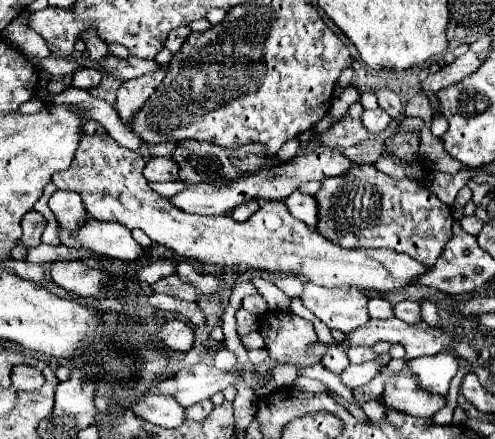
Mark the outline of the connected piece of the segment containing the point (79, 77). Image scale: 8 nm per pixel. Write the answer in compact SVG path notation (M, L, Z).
M80 66L80 68L72 74L72 86L84 88L84 90L98 86L100 80L102 80L102 74L100 74L98 70L94 70L94 68L88 68L88 66Z

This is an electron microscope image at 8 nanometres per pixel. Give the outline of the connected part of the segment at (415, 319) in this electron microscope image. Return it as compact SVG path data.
M410 300L398 302L394 306L394 316L400 318L400 320L404 320L404 322L408 322L408 324L420 324L422 322L418 302L410 302Z

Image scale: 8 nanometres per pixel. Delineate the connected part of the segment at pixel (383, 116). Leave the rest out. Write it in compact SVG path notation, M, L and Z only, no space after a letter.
M376 108L376 110L364 110L362 114L362 120L364 120L364 126L368 128L368 132L372 134L380 134L384 132L394 120L388 112L384 112L382 108Z

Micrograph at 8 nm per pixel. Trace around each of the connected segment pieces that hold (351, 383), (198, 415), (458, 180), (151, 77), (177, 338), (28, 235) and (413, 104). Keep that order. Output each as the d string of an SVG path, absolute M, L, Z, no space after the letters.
M380 354L376 356L374 360L368 360L360 366L356 364L350 364L340 376L342 376L342 382L348 386L348 388L358 388L358 386L364 386L368 384L372 378L376 378L378 374L382 374L382 370L390 364L392 356L390 354Z
M206 400L206 402L200 402L200 404L194 404L190 408L186 408L186 418L188 420L202 420L208 416L208 412L214 408L212 400Z
M460 170L458 174L450 176L450 174L444 174L444 172L436 172L432 182L430 182L430 190L448 206L454 204L456 200L456 194L474 178L474 174L470 170Z
M158 68L152 74L144 74L140 78L124 82L118 90L118 100L116 100L116 110L120 118L130 122L132 120L130 116L134 116L136 110L150 98L150 94L158 88L162 78L164 78L164 68Z
M170 320L162 326L160 340L170 352L186 352L194 344L194 326L182 320Z
M30 210L30 212L24 216L24 220L22 220L22 230L24 230L24 234L22 234L22 238L20 238L20 244L28 246L28 248L38 246L44 228L46 228L46 218L44 218L40 212Z
M418 94L418 96L414 96L414 98L408 100L408 104L406 104L406 116L418 116L424 122L432 120L430 104L428 104L428 100L426 100L424 94Z

